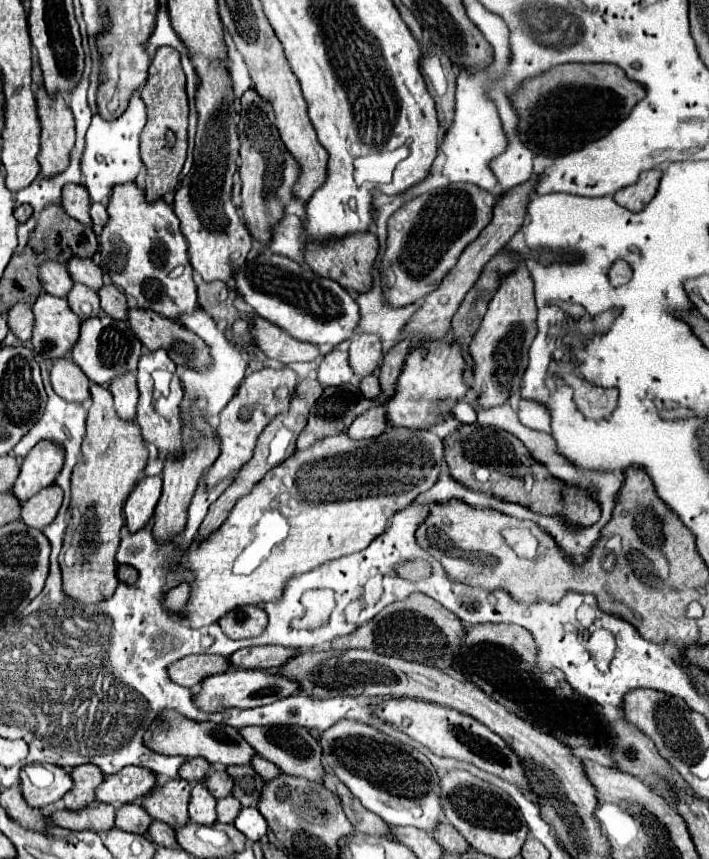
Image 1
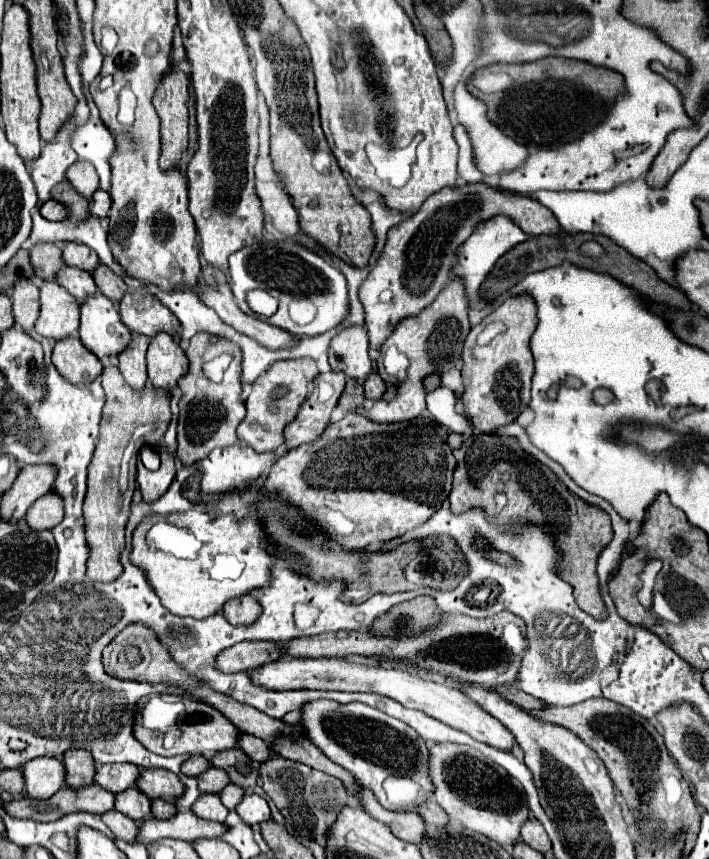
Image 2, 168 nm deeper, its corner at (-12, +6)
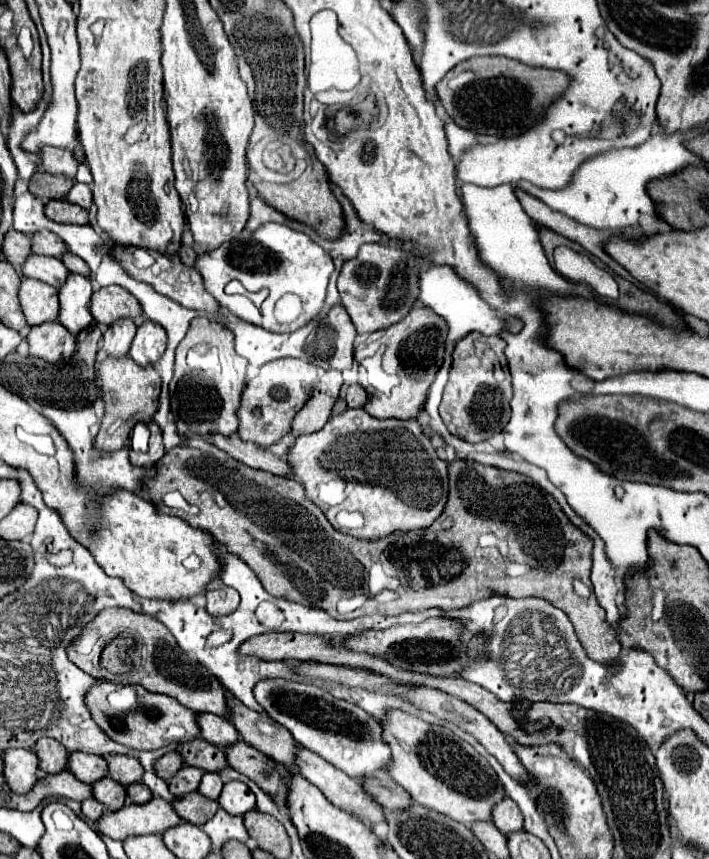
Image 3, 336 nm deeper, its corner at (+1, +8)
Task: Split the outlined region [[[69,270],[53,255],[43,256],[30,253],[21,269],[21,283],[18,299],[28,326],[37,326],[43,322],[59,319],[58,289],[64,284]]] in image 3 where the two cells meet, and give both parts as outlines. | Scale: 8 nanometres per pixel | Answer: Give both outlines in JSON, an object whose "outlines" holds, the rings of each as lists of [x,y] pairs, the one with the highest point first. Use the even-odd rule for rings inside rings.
{"outlines":[[[[30,253],[21,269],[23,277],[45,282],[55,290],[58,290],[64,284],[68,274],[69,270],[66,269],[66,266],[53,255],[43,256]]],[[[22,276],[18,299],[28,326],[59,319],[58,290],[45,282]]]]}

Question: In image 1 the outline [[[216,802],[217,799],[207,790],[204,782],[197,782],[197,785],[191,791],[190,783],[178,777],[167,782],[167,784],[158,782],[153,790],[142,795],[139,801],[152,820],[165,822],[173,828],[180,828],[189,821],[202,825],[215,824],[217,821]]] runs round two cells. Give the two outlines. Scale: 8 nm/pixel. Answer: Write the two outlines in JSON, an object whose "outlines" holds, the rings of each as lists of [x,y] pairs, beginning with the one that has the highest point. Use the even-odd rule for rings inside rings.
{"outlines":[[[[177,777],[167,784],[158,782],[151,792],[142,795],[139,803],[152,820],[180,828],[190,821],[188,813],[190,797],[190,783]]],[[[197,782],[189,799],[189,820],[195,824],[215,824],[217,821],[216,802],[217,799],[207,790],[204,782]]]]}

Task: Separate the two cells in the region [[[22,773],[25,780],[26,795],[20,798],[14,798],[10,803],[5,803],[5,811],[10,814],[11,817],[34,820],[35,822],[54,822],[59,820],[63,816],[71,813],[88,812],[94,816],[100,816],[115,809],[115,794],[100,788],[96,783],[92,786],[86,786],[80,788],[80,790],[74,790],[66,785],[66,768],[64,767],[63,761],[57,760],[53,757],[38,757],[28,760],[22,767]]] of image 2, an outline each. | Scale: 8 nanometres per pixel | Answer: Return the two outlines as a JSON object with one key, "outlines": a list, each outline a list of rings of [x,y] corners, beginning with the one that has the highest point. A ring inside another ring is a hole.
{"outlines":[[[[38,757],[28,760],[22,767],[26,795],[39,800],[48,800],[66,787],[66,768],[63,761],[53,757]]],[[[94,783],[80,790],[63,787],[48,800],[23,795],[4,805],[11,817],[46,823],[79,812],[101,817],[103,813],[115,809],[115,794]]]]}

